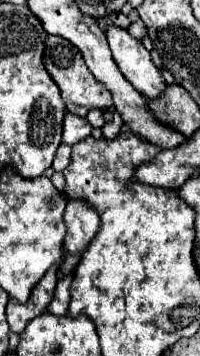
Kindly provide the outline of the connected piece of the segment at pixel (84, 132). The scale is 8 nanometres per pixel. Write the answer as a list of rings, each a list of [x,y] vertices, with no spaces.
[[[71,112],[65,114],[65,120],[63,120],[63,142],[65,142],[65,144],[73,146],[75,142],[79,142],[79,140],[83,140],[85,136],[89,136],[91,130],[93,130],[93,128],[91,128],[91,124],[89,124],[85,118],[75,116],[75,114],[71,114]]]

